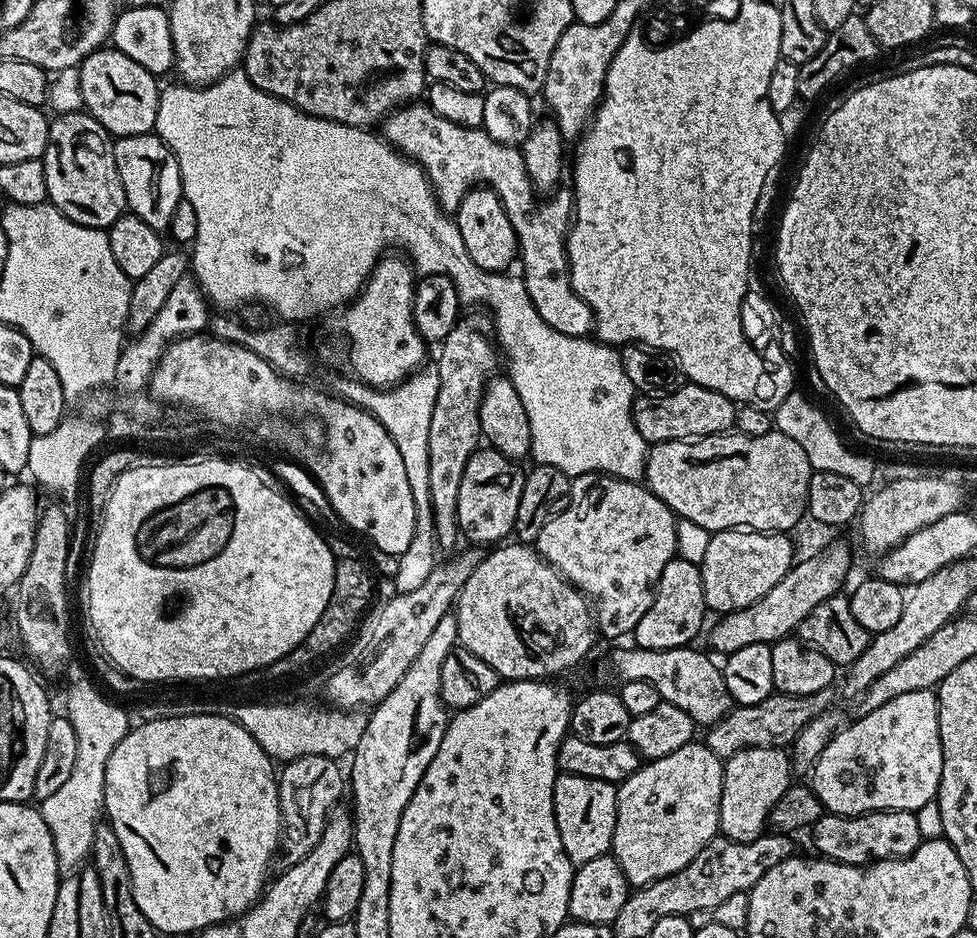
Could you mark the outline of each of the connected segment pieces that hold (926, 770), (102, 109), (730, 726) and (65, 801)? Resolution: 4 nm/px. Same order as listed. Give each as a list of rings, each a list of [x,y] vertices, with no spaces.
[[[933,689],[914,690],[878,706],[870,714],[853,719],[849,728],[841,727],[816,759],[810,786],[825,809],[837,816],[861,816],[863,812],[915,812],[935,800],[942,778],[942,742],[938,730],[938,702]]]
[[[105,46],[79,64],[81,98],[86,112],[113,137],[147,136],[155,129],[162,91],[152,76],[134,58],[126,58],[114,46]]]
[[[832,688],[814,690],[814,694],[786,694],[776,692],[762,698],[762,702],[754,702],[754,706],[734,706],[716,724],[707,725],[702,742],[716,755],[719,760],[729,760],[738,750],[746,750],[754,746],[787,749],[818,718],[833,706]]]
[[[78,678],[71,684],[64,710],[77,735],[77,760],[69,781],[61,785],[57,793],[41,801],[40,813],[50,830],[61,873],[68,874],[81,867],[91,853],[93,832],[103,811],[106,762],[128,733],[130,721],[118,705],[102,696],[86,678]]]

